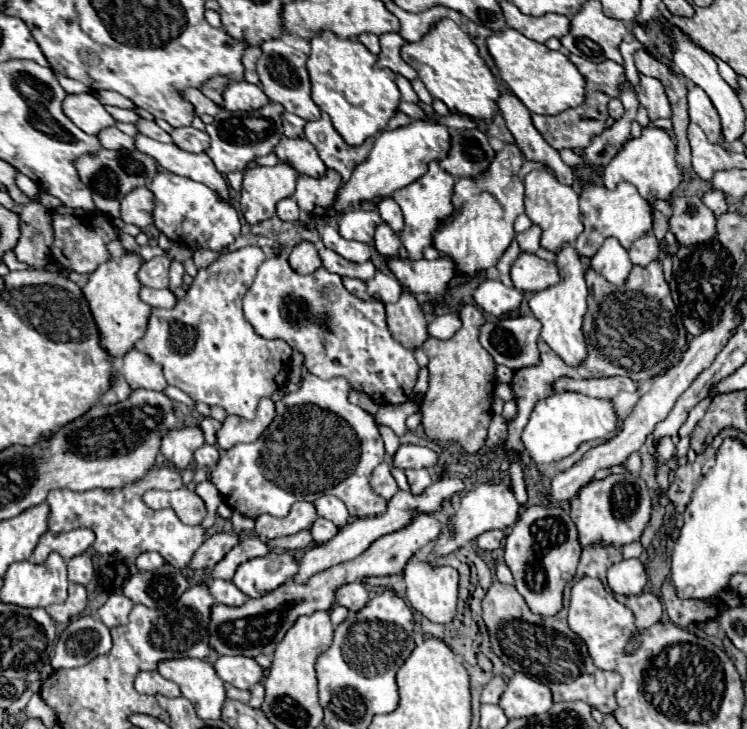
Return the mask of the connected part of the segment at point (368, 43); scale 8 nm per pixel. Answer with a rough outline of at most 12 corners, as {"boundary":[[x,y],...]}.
{"boundary":[[360,34],[360,40],[372,54],[380,52],[376,34]]}

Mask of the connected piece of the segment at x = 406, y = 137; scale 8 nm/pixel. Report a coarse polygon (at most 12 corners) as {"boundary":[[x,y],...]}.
{"boundary":[[450,128],[384,130],[334,210],[412,184],[450,150]]}

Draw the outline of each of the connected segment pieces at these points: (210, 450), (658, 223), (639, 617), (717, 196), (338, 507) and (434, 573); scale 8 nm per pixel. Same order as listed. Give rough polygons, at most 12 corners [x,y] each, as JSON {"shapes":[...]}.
{"shapes":[[[210,444],[194,452],[198,466],[212,470],[218,462],[218,450]],[[654,210],[654,236],[662,240],[668,228],[666,216]],[[654,594],[616,596],[634,612],[636,632],[662,616]],[[720,190],[704,192],[704,204],[718,218],[728,210],[726,196]],[[322,496],[318,514],[338,528],[350,520],[344,502],[336,496]],[[410,560],[410,606],[436,624],[456,618],[458,572]]]}

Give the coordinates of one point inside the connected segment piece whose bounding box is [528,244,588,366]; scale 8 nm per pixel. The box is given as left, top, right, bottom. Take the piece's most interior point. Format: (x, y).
(561, 308)

